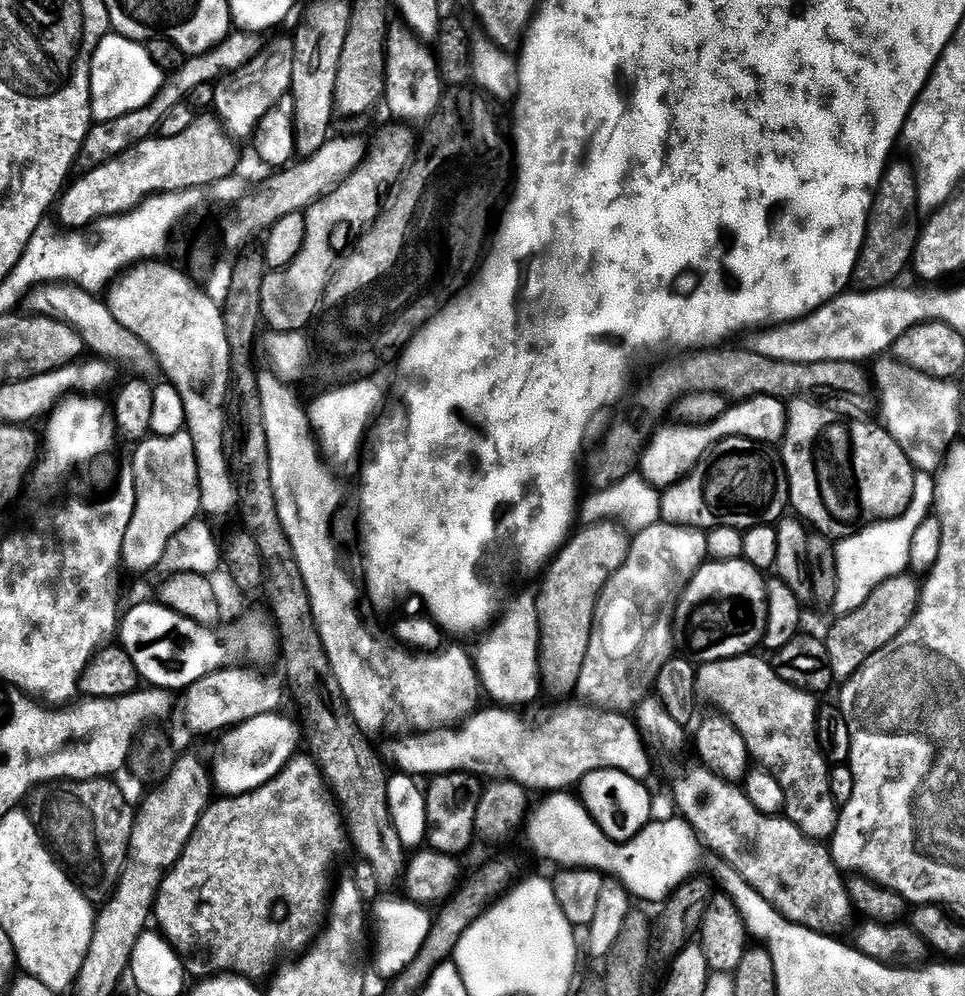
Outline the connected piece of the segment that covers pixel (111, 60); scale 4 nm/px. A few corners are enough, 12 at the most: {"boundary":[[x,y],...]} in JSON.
{"boundary":[[117,32],[91,60],[95,123],[148,105],[164,84],[147,47]]}

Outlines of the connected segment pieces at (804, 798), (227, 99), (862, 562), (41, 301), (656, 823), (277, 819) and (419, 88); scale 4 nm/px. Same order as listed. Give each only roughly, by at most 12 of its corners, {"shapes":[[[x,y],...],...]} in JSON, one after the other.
{"shapes":[[[747,654],[697,689],[775,773],[811,840],[836,832],[817,697]],[[287,47],[261,51],[215,85],[215,115],[236,142],[292,87]],[[917,471],[900,516],[835,545],[835,615],[858,610],[907,573],[911,542],[936,503],[933,473]],[[69,284],[35,289],[33,313],[70,322],[85,347],[116,362],[151,352],[105,301]],[[549,792],[522,833],[561,869],[620,882],[656,872],[676,889],[697,871],[702,841],[683,818],[653,819],[620,843],[579,795]],[[320,765],[213,799],[157,892],[185,973],[267,977],[346,844]],[[407,25],[388,29],[384,104],[395,121],[441,108],[436,58]]]}

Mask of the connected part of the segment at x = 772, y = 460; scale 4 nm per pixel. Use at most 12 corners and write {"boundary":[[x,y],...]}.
{"boundary":[[716,441],[663,489],[660,519],[775,525],[790,504],[773,445]]}

